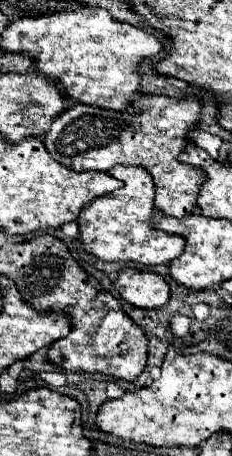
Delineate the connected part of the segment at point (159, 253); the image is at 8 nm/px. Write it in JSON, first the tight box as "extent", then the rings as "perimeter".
{"extent":[77,165,185,267],"perimeter":[[[117,165],[109,169],[109,175],[121,179],[125,187],[93,199],[81,211],[77,223],[85,251],[103,261],[137,261],[147,267],[161,263],[169,265],[169,261],[177,259],[183,251],[185,237],[173,237],[169,233],[161,233],[161,229],[151,227],[151,215],[155,211],[153,177],[149,177],[145,169],[131,165]]]}

